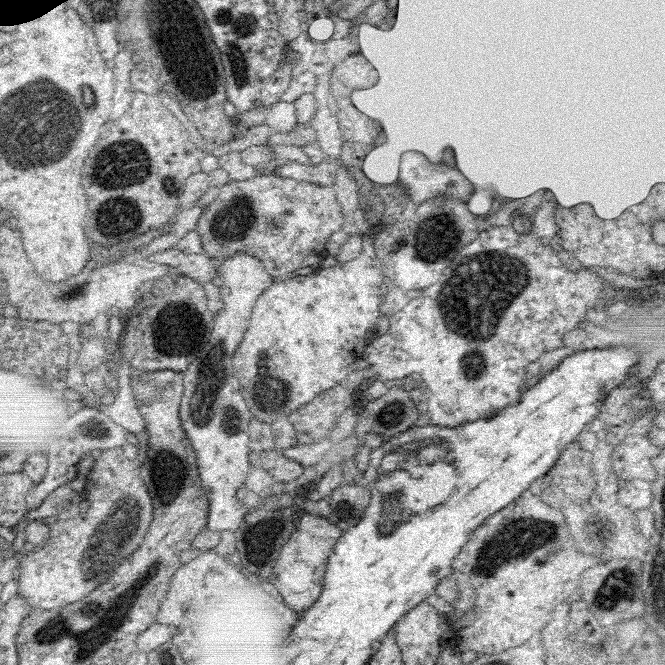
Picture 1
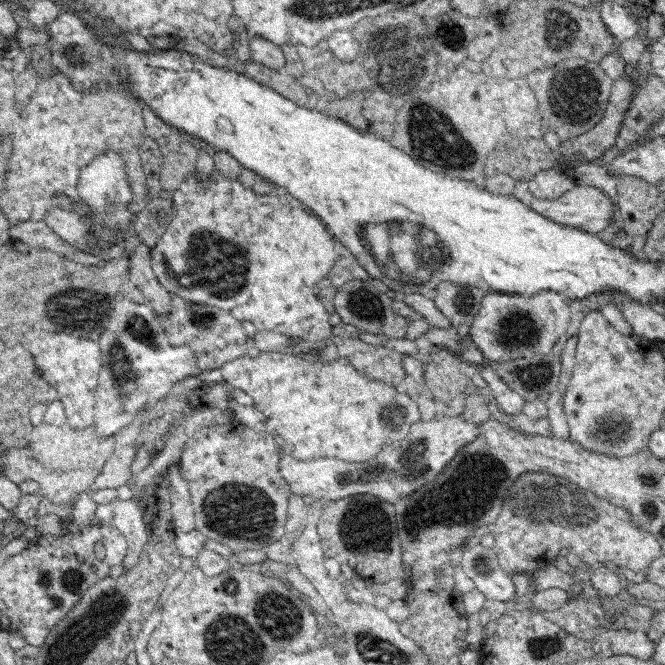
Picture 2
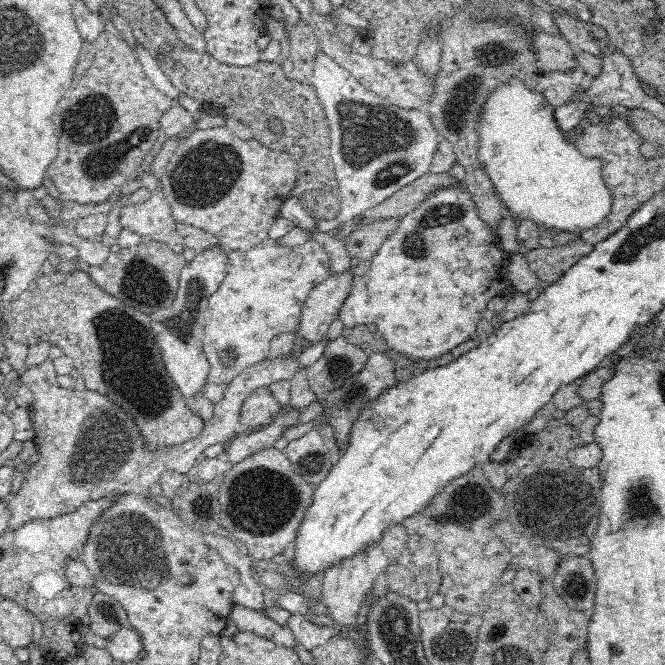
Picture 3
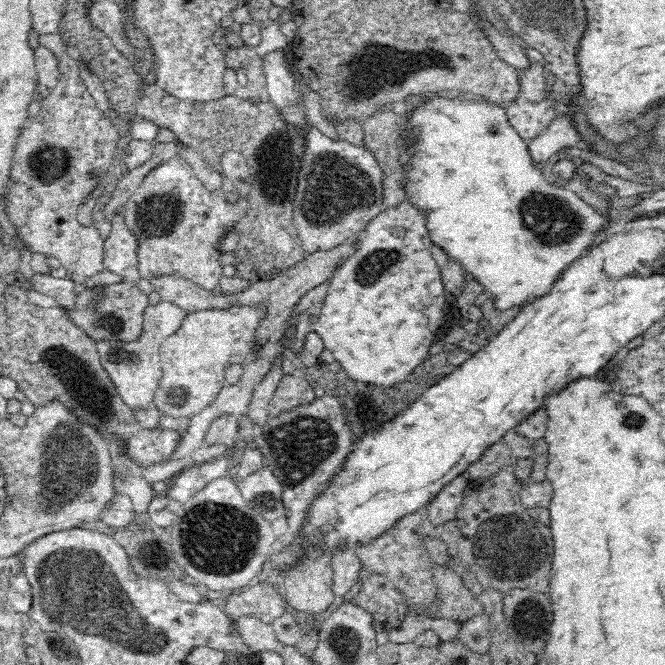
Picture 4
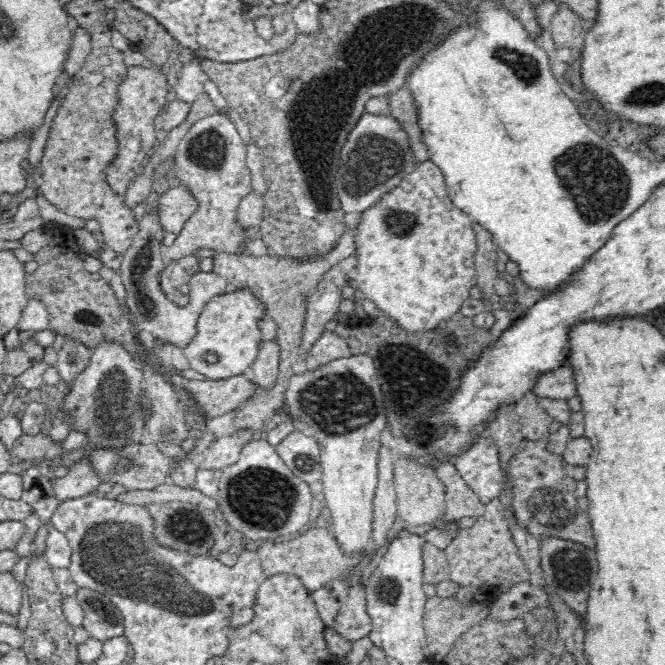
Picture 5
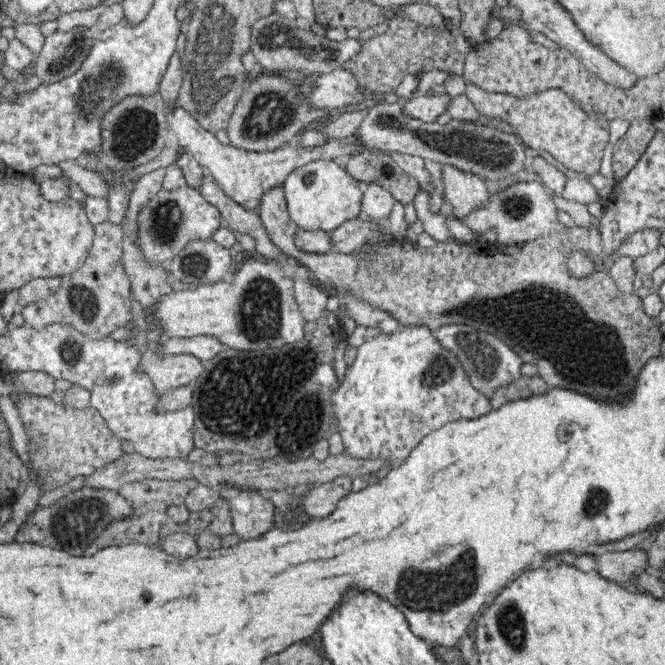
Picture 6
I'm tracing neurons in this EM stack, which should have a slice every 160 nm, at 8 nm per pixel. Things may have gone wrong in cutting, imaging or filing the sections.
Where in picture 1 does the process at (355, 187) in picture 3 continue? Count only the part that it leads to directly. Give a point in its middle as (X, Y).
(424, 177)

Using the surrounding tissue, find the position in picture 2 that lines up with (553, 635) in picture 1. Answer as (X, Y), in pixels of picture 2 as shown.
(507, 62)

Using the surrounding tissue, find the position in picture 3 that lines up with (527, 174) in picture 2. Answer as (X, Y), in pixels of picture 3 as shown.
(398, 575)

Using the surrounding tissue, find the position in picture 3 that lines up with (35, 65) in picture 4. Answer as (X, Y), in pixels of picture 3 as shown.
(74, 29)

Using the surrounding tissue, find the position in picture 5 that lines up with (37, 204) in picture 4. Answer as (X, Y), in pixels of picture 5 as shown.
(77, 168)

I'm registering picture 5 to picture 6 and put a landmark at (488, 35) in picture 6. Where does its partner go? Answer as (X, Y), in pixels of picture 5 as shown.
(42, 190)

